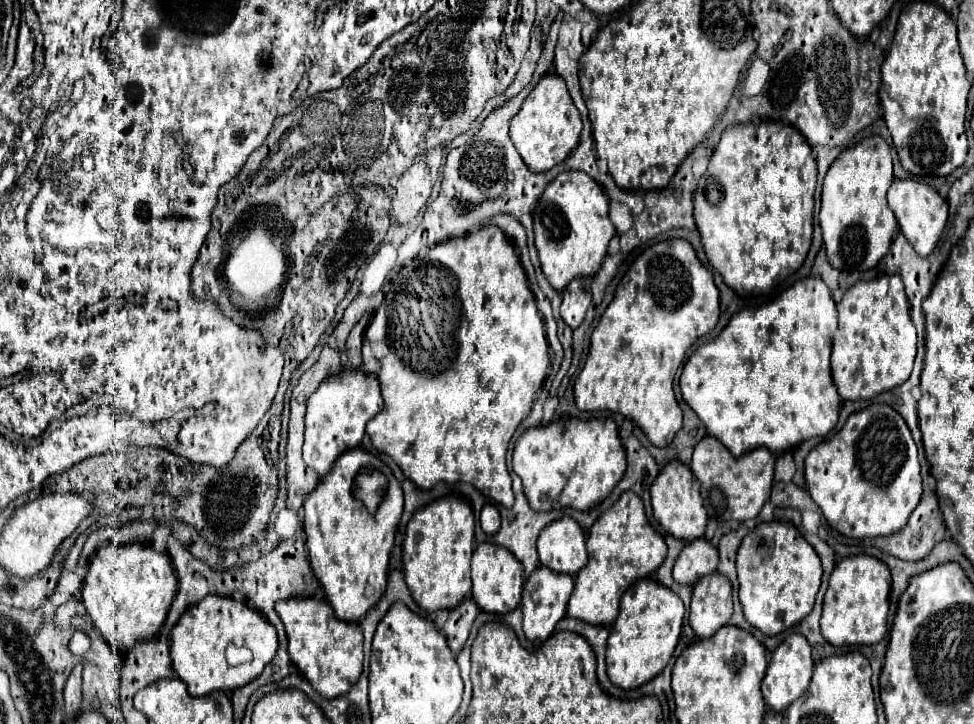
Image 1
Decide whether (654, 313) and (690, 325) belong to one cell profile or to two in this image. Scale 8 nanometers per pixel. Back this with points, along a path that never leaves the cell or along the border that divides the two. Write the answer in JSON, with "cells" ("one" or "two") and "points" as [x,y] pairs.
{"cells":"one","points":[[672,320]]}

